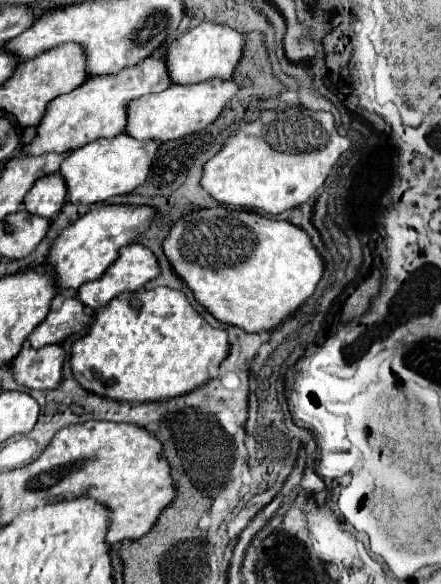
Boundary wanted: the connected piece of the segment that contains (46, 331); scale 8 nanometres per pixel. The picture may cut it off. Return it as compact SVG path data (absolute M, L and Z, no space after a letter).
M57 294L49 304L47 318L29 334L29 344L33 348L59 344L69 334L85 330L89 320L91 318L85 314L85 306L77 298L65 298L63 294Z

